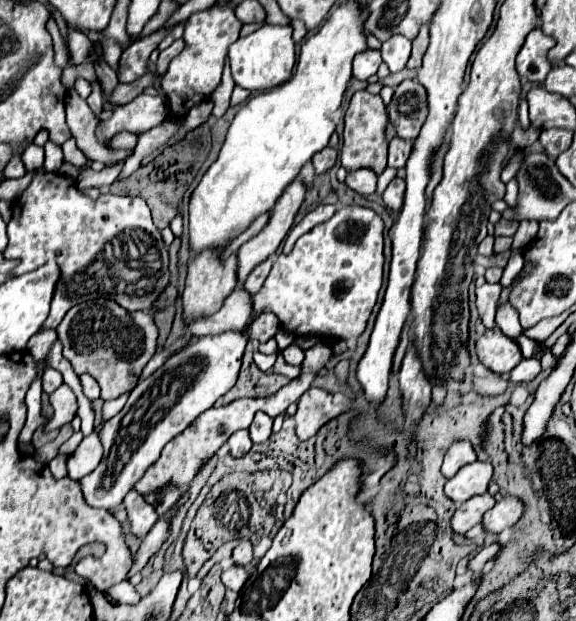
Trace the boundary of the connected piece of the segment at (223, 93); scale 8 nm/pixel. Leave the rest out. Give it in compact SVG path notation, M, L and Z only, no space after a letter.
M226 58L221 83L210 96L211 100L214 102L211 115L216 118L221 118L226 113L227 109L230 107L230 98L234 86L235 83L231 74L229 59Z

